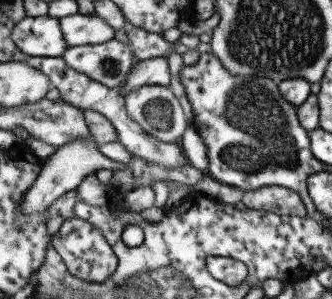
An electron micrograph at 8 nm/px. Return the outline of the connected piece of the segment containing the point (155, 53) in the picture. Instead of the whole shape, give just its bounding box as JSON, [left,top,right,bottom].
[124,21,171,61]

